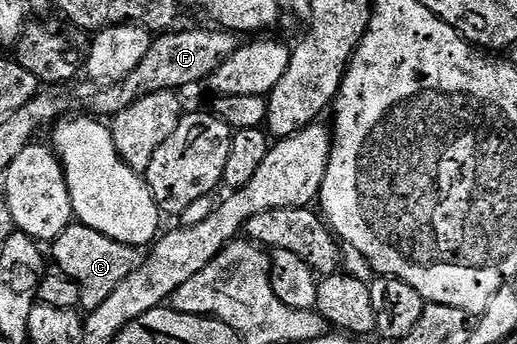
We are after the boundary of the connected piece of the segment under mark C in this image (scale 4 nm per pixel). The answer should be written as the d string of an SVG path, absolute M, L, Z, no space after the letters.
M79 221L69 223L58 238L51 240L50 247L56 258L55 266L78 285L80 307L85 312L98 309L98 305L102 305L102 301L106 301L106 297L110 297L110 293L114 293L114 289L118 289L118 285L122 285L122 281L126 281L126 277L130 277L130 273L134 273L142 262L137 248L114 241L98 233L98 229L90 229Z

